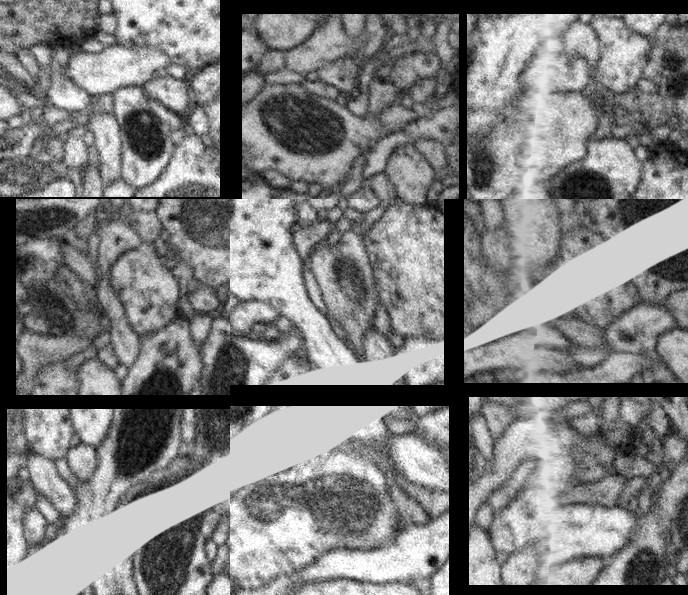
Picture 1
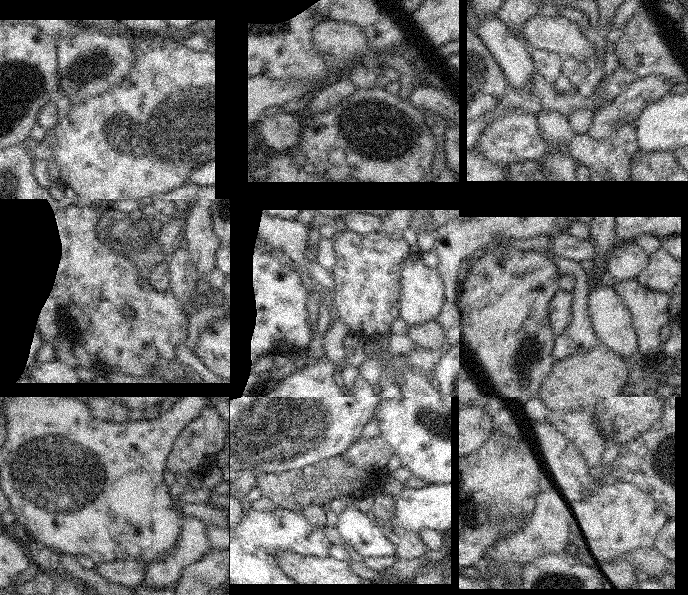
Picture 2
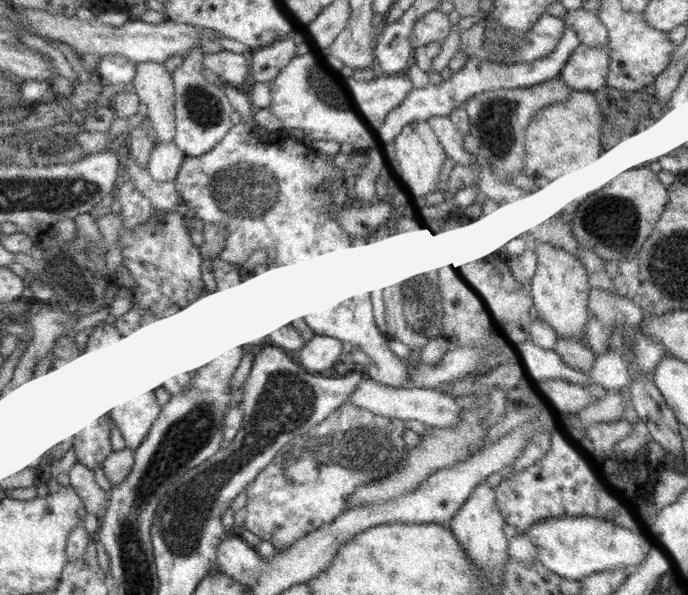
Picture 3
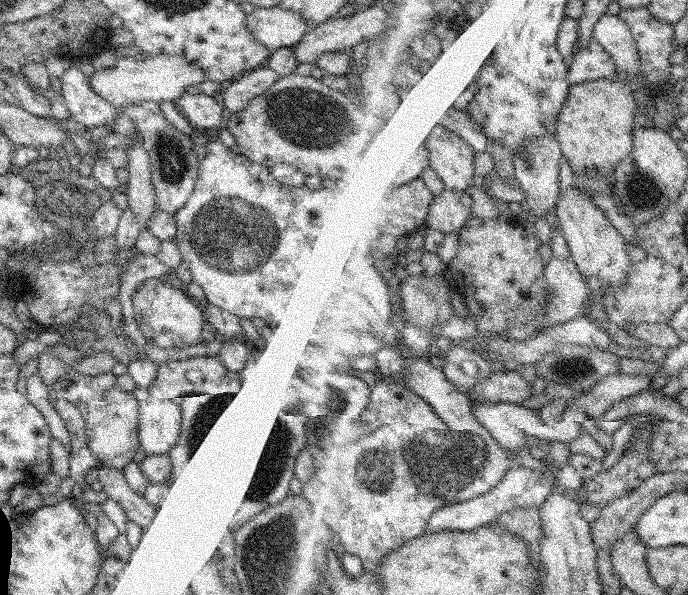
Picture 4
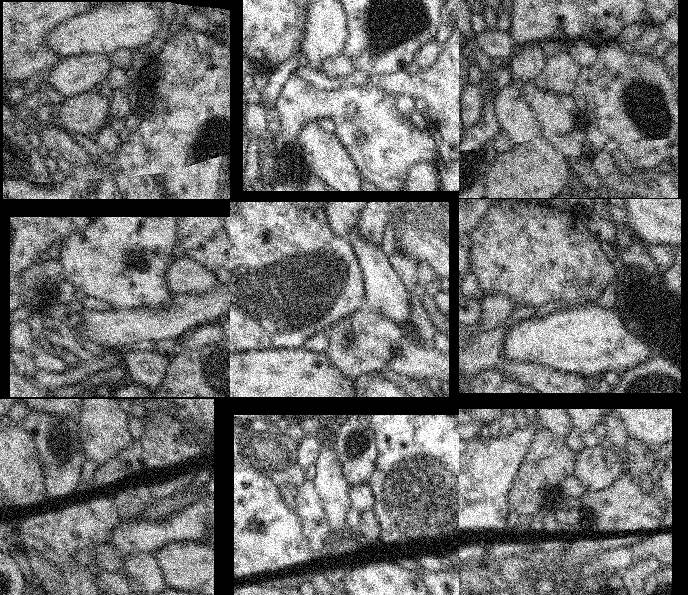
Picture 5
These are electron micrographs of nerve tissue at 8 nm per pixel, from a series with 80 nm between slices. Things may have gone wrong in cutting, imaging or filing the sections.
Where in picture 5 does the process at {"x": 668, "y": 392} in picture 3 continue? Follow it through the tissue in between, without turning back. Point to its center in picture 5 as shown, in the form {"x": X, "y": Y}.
{"x": 186, "y": 566}

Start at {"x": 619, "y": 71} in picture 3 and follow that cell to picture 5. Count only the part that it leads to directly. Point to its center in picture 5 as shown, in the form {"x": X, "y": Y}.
{"x": 556, "y": 114}

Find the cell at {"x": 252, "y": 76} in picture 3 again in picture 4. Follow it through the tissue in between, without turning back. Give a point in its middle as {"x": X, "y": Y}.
{"x": 255, "y": 81}

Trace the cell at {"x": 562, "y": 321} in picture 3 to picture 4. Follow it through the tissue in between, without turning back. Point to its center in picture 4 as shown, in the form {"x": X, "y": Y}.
{"x": 598, "y": 250}

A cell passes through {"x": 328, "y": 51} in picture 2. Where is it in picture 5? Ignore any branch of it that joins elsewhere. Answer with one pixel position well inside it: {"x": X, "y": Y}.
{"x": 184, "y": 276}

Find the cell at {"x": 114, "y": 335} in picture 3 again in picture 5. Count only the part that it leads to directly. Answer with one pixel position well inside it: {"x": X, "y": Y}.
{"x": 325, "y": 29}

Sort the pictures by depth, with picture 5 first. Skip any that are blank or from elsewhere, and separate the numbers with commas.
5, 2, 4, 1, 3

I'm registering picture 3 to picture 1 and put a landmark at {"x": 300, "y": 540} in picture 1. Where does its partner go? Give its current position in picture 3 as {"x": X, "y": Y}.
{"x": 332, "y": 496}

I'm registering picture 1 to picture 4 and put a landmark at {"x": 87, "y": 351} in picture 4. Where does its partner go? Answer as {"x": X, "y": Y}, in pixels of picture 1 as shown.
{"x": 73, "y": 326}

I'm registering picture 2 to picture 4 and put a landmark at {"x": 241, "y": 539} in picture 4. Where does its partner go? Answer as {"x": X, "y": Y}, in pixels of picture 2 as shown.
{"x": 447, "y": 369}

